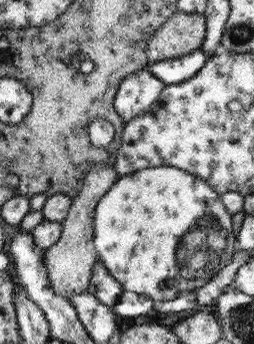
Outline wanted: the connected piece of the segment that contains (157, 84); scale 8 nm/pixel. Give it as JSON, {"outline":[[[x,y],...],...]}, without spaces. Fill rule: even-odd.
{"outline":[[[148,69],[124,77],[115,97],[116,112],[125,122],[135,119],[156,103],[165,86],[165,82]]]}

